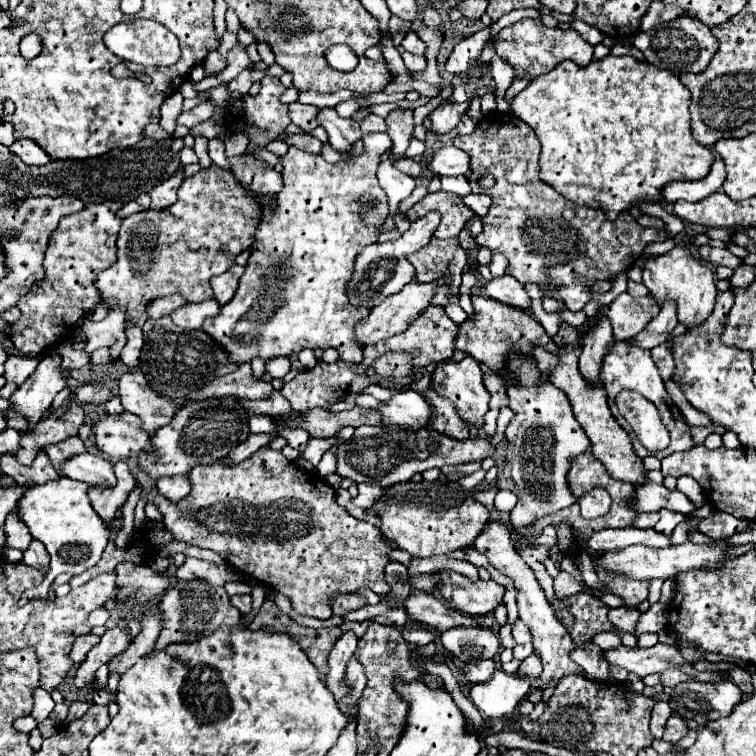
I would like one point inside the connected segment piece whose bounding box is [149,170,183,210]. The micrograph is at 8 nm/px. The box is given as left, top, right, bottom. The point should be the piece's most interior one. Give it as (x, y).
(163, 196)

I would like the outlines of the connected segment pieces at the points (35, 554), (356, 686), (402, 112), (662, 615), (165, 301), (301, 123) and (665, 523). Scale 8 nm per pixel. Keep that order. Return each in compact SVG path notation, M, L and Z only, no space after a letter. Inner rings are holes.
M33 540L29 550L23 556L23 564L39 568L43 574L49 572L49 554L45 552L45 546L39 540Z
M355 656L349 660L349 666L347 666L347 676L345 676L345 680L349 680L349 686L353 688L353 692L351 692L347 698L357 702L357 700L361 698L361 692L363 692L365 684L367 684L367 676L365 676L365 670L363 670L361 662L359 662Z
M397 108L393 112L389 112L389 116L385 118L389 130L387 134L391 136L393 140L393 154L391 154L391 160L397 160L409 146L409 140L413 136L413 110L411 108Z
M651 604L651 608L647 612L643 612L637 620L637 636L641 636L643 632L659 632L667 626L669 620L669 608L667 604Z
M165 296L161 300L153 300L153 304L149 304L149 316L151 318L161 318L161 316L169 316L173 310L185 306L187 300L183 296Z
M301 102L289 104L289 116L291 116L293 124L297 124L305 132L311 132L313 128L319 126L317 112L319 112L317 106L307 106L307 104L301 104Z
M661 510L659 514L661 514L661 520L655 524L655 530L665 534L665 536L671 536L675 526L685 520L681 514L675 514L675 512L669 512L669 510Z

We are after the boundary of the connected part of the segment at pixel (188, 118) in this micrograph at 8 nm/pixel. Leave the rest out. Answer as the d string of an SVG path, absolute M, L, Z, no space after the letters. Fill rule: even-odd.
M201 102L199 106L195 106L195 108L187 110L187 112L181 112L181 114L177 116L177 124L183 124L183 126L187 126L187 128L193 128L193 126L197 126L199 122L211 118L213 112L215 112L215 104L213 104L213 102Z

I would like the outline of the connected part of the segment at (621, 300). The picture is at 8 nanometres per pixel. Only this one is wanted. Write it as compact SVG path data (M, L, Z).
M619 294L609 306L601 308L601 316L605 316L613 326L613 338L615 340L631 340L637 336L647 322L657 316L659 304L653 300L653 296L639 298L637 304L631 304L631 294Z

